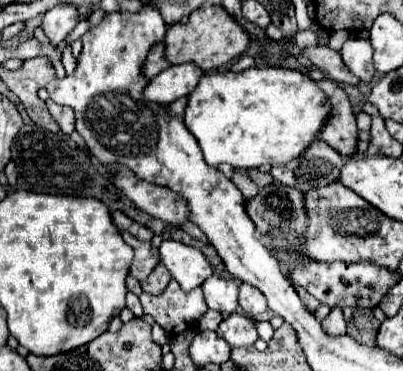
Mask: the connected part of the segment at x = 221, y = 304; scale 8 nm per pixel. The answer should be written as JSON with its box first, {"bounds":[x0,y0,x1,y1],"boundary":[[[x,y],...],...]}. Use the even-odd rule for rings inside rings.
{"bounds":[203,275,239,317],"boundary":[[[211,275],[203,283],[205,301],[209,309],[215,309],[223,313],[223,317],[229,317],[237,309],[237,295],[239,295],[239,283],[235,279],[223,279],[217,275]]]}

